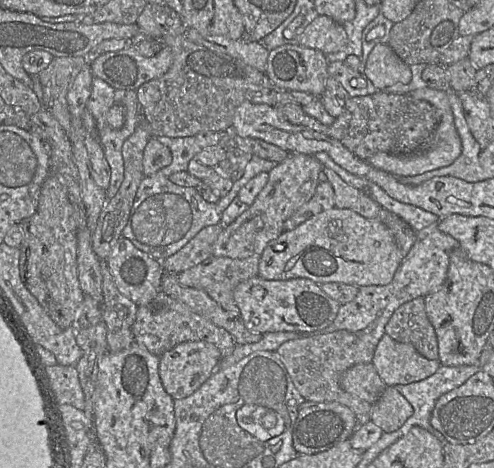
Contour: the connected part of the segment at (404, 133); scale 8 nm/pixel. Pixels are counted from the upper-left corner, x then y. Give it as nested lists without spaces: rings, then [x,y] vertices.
[[[384,91],[349,97],[343,112],[330,126],[306,114],[303,107],[298,104],[289,103],[276,107],[290,123],[306,126],[315,132],[339,140],[362,160],[367,160],[378,152],[409,155],[424,150],[430,145],[439,122],[439,112],[427,101],[406,94],[390,94]]]

